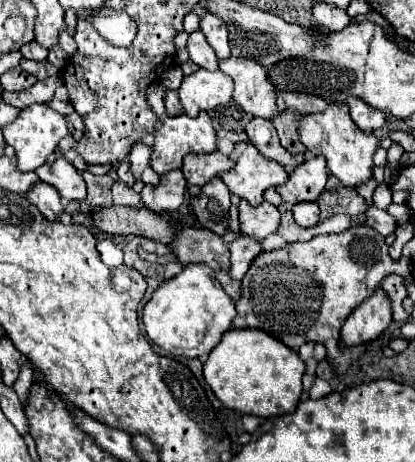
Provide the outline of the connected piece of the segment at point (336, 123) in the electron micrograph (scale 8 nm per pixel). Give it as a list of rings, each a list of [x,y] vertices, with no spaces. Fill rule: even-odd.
[[[329,104],[329,108],[321,114],[309,114],[301,116],[299,120],[299,136],[305,148],[315,156],[327,158],[329,172],[345,186],[345,188],[357,188],[359,184],[373,178],[373,154],[379,146],[377,138],[373,134],[365,134],[351,122],[351,116],[347,112],[345,104]]]

